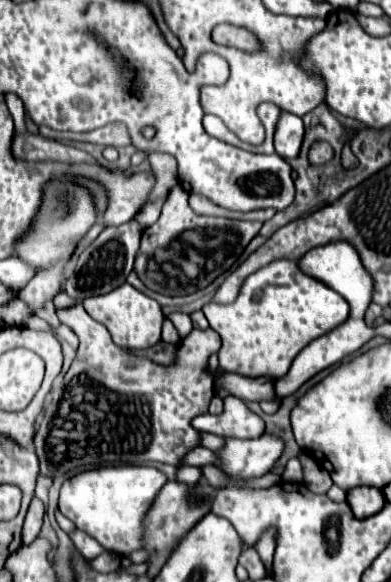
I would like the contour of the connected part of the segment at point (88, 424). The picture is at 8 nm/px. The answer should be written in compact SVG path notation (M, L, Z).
M75 304L75 306L67 308L67 310L57 310L57 316L59 316L59 320L61 320L63 324L67 324L73 332L77 332L77 336L79 336L81 342L79 342L77 356L75 356L75 360L73 360L69 372L65 374L63 392L61 392L59 396L55 394L53 400L51 400L51 404L45 406L43 420L41 420L37 432L35 432L35 438L33 438L35 450L37 450L37 458L39 458L39 468L41 468L39 474L41 474L41 476L55 478L55 476L67 474L67 472L73 470L73 468L81 468L81 466L85 466L85 468L99 468L99 466L115 466L115 464L119 464L119 462L125 462L125 464L141 464L141 462L149 462L149 460L151 460L151 462L161 462L161 464L183 466L185 454L201 444L201 434L191 426L191 420L193 420L197 414L205 414L205 412L207 412L209 400L211 400L213 394L215 394L215 382L213 382L211 372L207 370L207 368L209 368L209 356L211 356L213 352L211 352L209 348L201 348L201 346L193 346L193 344L181 344L179 350L177 350L177 354L175 354L175 362L169 364L169 366L163 366L163 364L157 364L157 362L149 360L147 356L135 356L135 354L131 354L129 350L119 348L119 346L111 340L109 330L107 330L101 322L93 320L93 318L85 312L85 308L83 308L81 304Z

